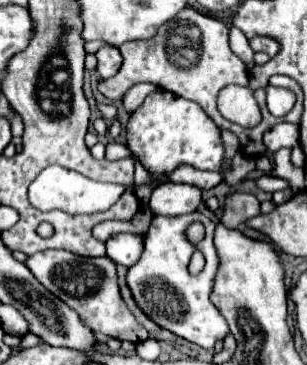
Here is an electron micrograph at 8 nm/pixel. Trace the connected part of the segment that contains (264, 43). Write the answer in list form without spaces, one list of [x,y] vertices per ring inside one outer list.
[[[258,36],[258,38],[252,38],[252,40],[250,40],[250,46],[252,46],[254,52],[266,52],[270,58],[276,56],[278,50],[280,50],[278,40],[272,38],[272,36]]]

